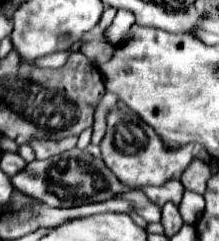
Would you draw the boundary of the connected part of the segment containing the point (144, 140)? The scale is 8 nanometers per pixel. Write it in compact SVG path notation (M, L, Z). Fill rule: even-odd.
M114 107L108 115L108 129L106 137L100 143L102 147L102 159L108 165L108 169L128 187L148 187L148 185L164 185L174 175L186 171L186 167L192 163L192 145L182 147L178 151L168 151L164 143L160 143L160 137L152 127L148 127L142 119L136 115Z

